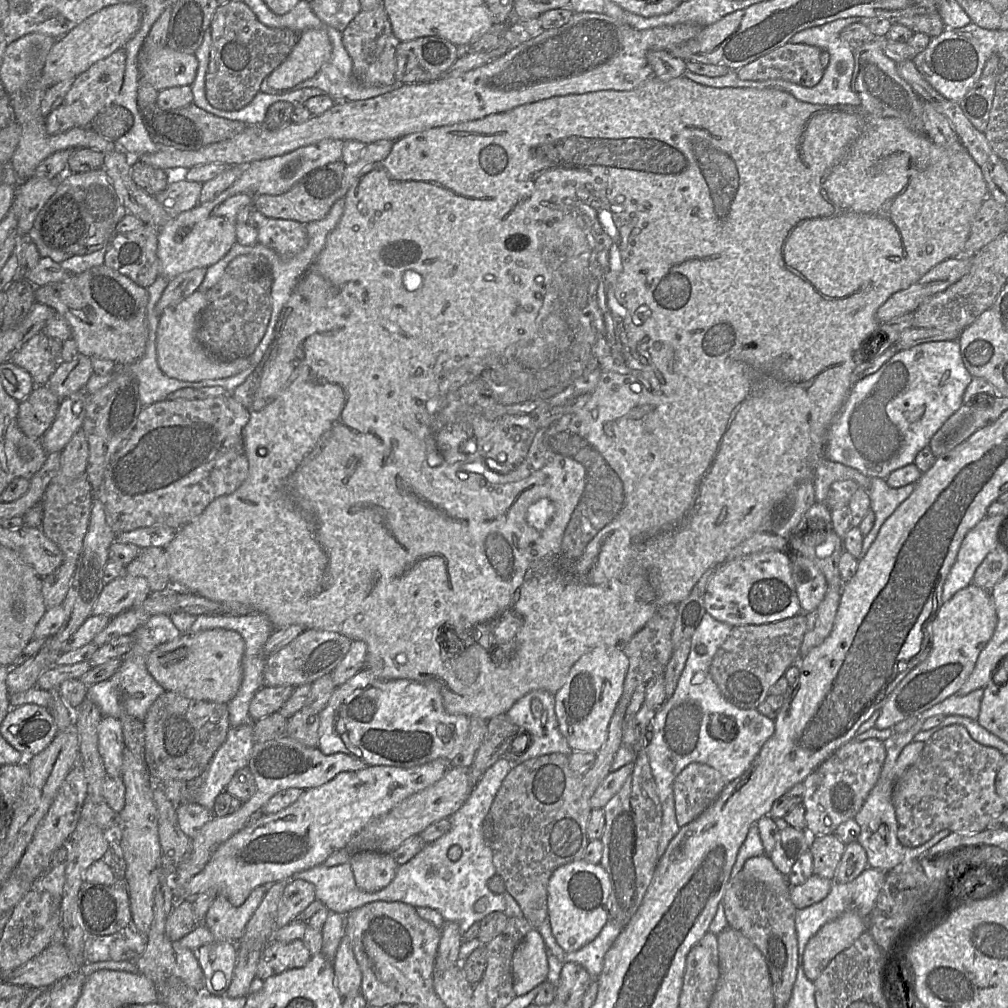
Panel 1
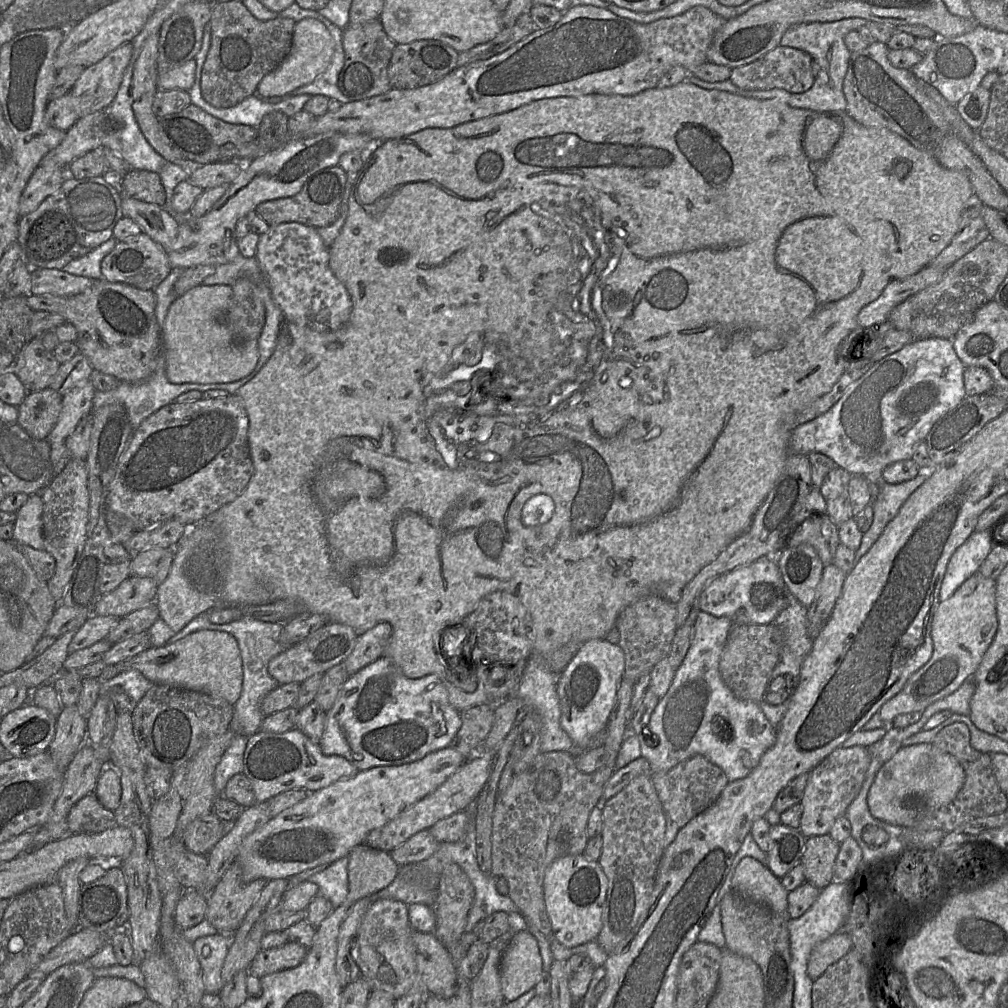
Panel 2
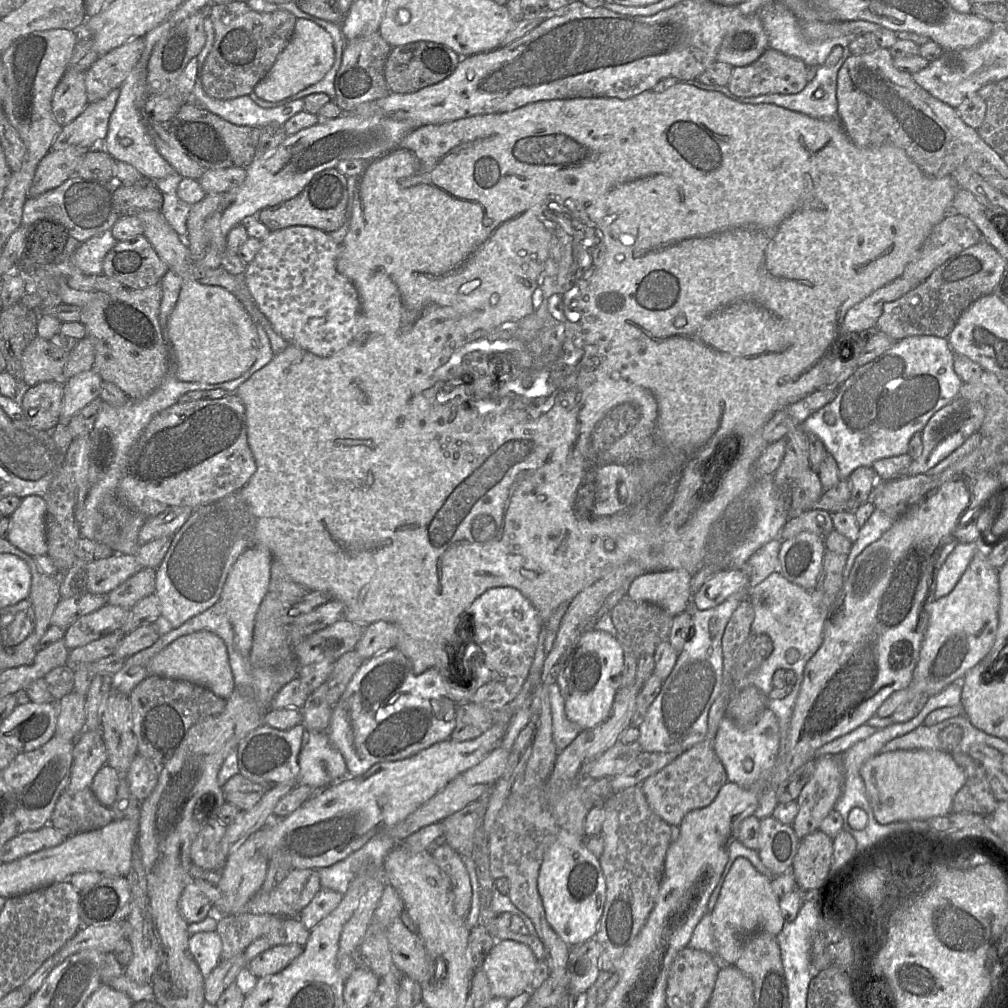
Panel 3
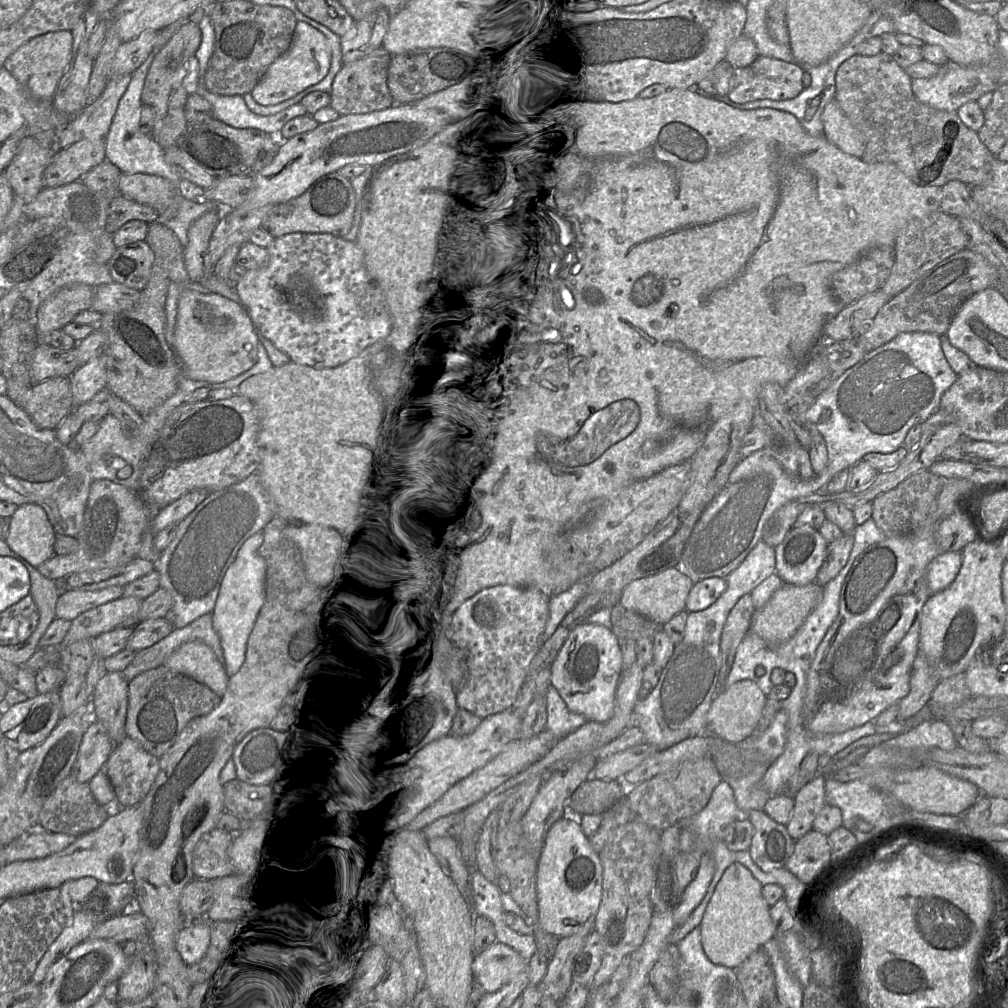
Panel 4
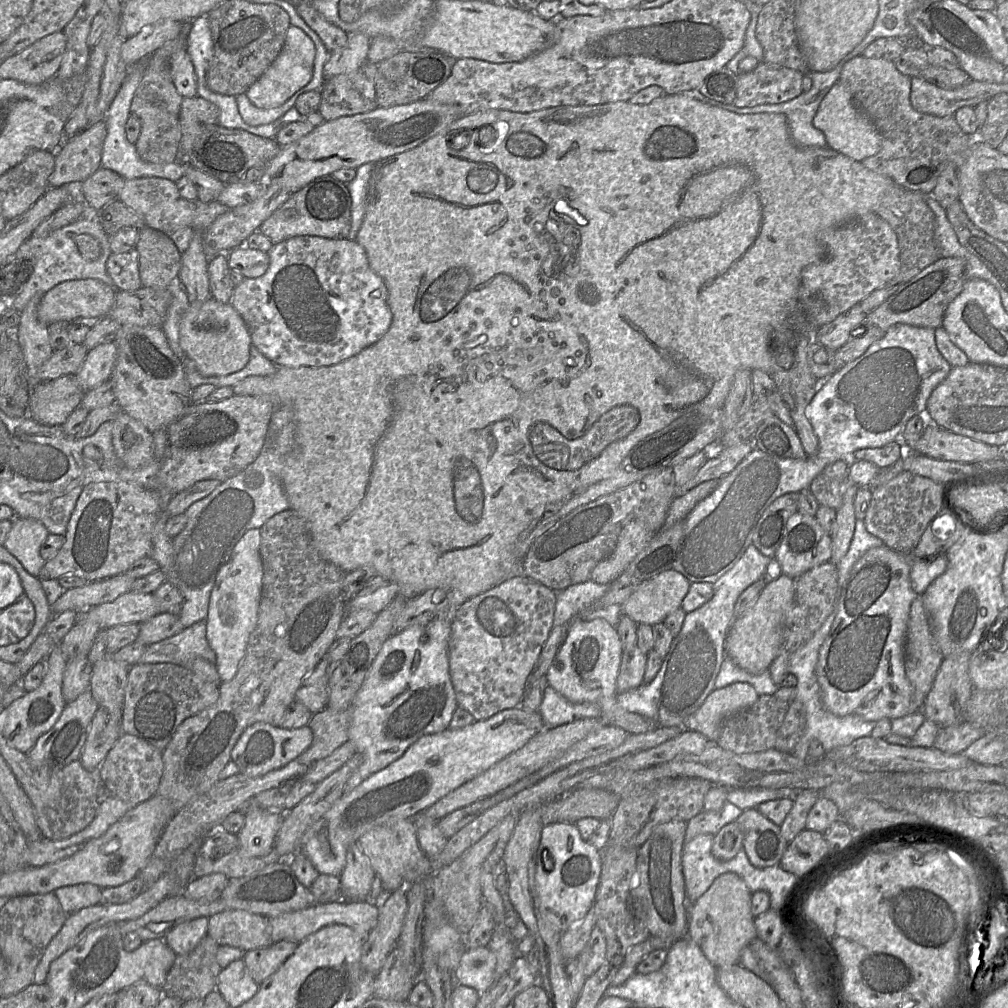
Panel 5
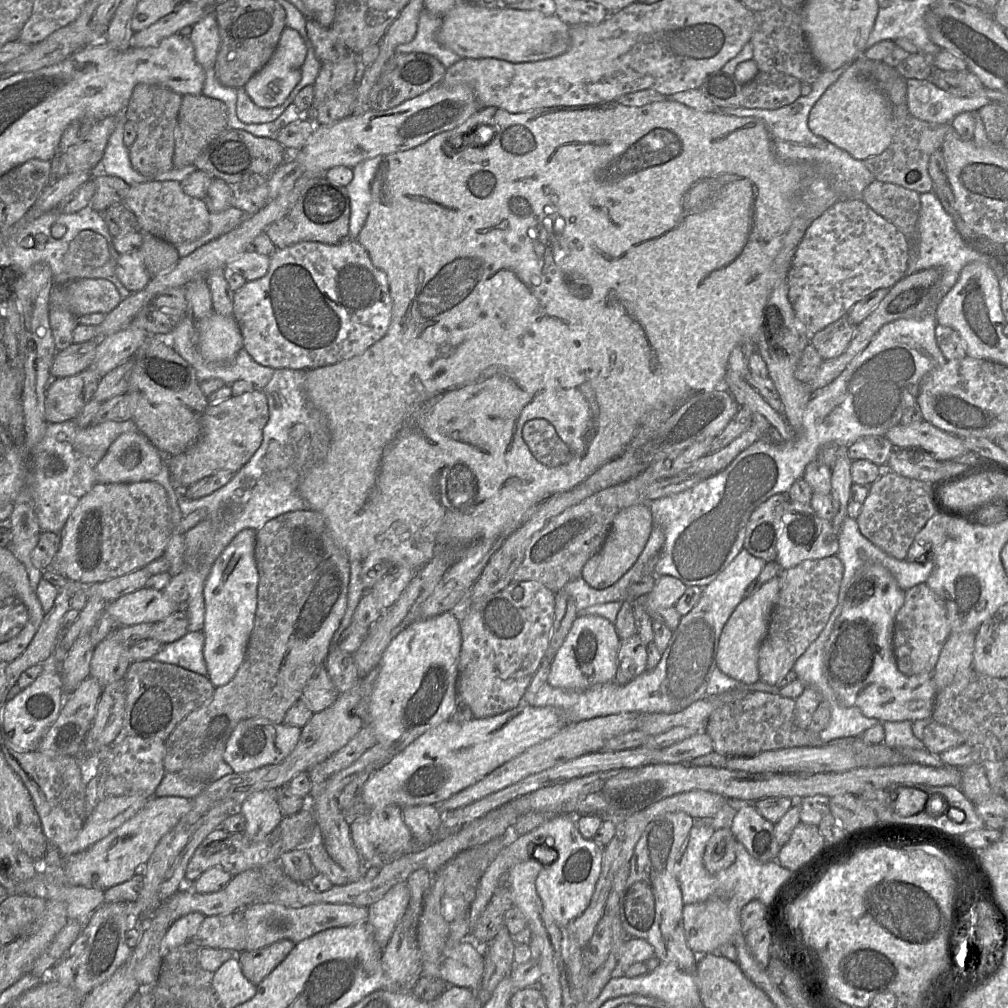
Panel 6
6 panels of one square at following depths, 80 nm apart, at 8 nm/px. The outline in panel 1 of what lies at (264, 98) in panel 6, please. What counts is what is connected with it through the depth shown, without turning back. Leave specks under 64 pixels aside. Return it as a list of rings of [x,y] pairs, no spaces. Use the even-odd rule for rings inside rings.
[[[323,29],[302,32],[289,56],[267,77],[267,84],[276,90],[290,90],[313,77],[332,53],[332,44]]]

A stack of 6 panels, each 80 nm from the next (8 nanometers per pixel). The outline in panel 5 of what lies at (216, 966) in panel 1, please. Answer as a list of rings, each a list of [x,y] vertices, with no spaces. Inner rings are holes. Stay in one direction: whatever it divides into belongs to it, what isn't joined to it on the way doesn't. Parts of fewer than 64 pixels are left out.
[[[199,917],[172,929],[165,937],[165,944],[177,955],[188,954],[207,935],[208,918]]]

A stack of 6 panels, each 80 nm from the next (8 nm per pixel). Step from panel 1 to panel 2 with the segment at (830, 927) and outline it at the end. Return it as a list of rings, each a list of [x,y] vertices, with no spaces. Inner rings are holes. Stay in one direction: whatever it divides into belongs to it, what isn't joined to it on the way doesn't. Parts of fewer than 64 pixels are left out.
[[[836,932],[816,945],[808,959],[807,972],[812,981],[820,977],[826,969],[846,955],[852,948],[850,936]]]

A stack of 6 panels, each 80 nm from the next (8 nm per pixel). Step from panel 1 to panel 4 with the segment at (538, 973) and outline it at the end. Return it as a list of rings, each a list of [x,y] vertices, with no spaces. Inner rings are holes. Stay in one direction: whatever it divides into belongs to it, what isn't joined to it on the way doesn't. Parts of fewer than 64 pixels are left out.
[[[495,942],[483,952],[473,957],[471,969],[474,981],[481,986],[484,992],[493,993],[508,984],[518,974],[528,971],[528,962],[510,946]]]

